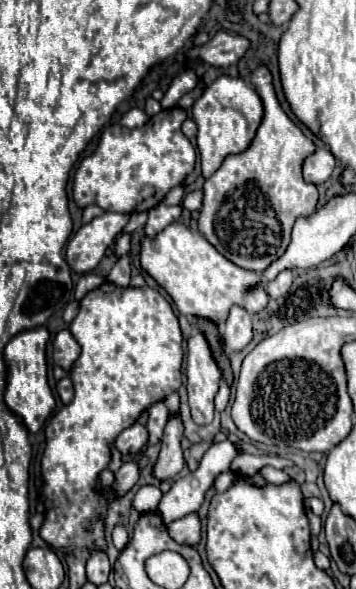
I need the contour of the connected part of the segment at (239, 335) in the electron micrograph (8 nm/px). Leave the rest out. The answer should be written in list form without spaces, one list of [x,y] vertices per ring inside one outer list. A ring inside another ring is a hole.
[[[239,306],[231,308],[231,314],[225,326],[221,328],[221,336],[223,336],[227,352],[241,352],[253,338],[251,314],[247,314],[247,310]]]

